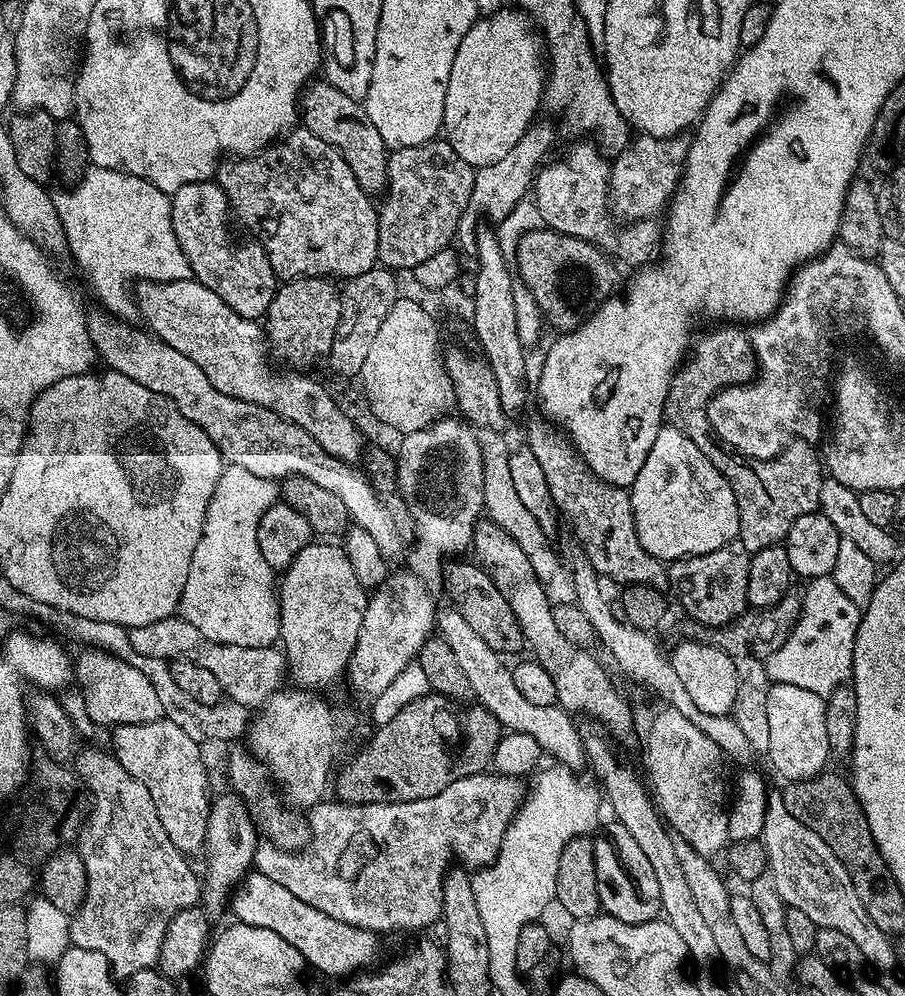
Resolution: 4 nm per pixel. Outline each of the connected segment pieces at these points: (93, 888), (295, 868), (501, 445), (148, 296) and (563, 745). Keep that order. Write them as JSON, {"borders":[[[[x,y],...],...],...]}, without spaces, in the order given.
{"borders":[[[[85,747],[76,754],[74,771],[79,776],[81,782],[84,783],[85,788],[87,788],[91,804],[88,818],[84,821],[84,826],[80,829],[78,837],[78,851],[82,858],[82,866],[86,866],[86,882],[88,883],[86,886],[86,898],[84,899],[84,904],[71,917],[68,925],[68,938],[73,948],[98,950],[98,954],[106,954],[109,969],[117,977],[127,978],[133,976],[138,970],[146,970],[153,967],[159,961],[160,947],[166,938],[166,930],[170,926],[170,922],[182,910],[197,907],[201,903],[202,880],[197,873],[196,876],[192,873],[192,868],[188,865],[189,857],[185,853],[178,851],[174,846],[174,842],[170,842],[170,834],[166,834],[166,830],[162,830],[162,822],[158,818],[158,810],[154,806],[154,798],[150,798],[150,790],[146,790],[146,786],[142,786],[142,782],[138,782],[138,778],[134,778],[120,765],[111,751],[99,752],[96,748],[86,749]]],[[[485,770],[450,782],[450,786],[446,786],[446,790],[442,790],[442,794],[434,794],[434,798],[407,800],[401,804],[346,804],[337,802],[332,798],[325,798],[319,804],[315,804],[313,808],[307,809],[306,819],[308,821],[310,839],[303,847],[299,850],[285,850],[272,842],[267,842],[268,844],[261,843],[256,850],[254,868],[255,871],[266,874],[266,878],[274,878],[274,882],[286,886],[286,890],[290,890],[290,894],[294,894],[294,898],[302,898],[302,902],[307,902],[310,906],[314,906],[314,910],[322,910],[322,914],[326,914],[330,918],[338,918],[338,922],[346,922],[350,926],[365,928],[367,932],[383,934],[383,932],[400,932],[403,928],[428,928],[435,920],[437,923],[442,916],[442,905],[444,902],[442,885],[450,868],[448,863],[452,860],[452,852],[462,863],[469,864],[469,866],[464,866],[472,870],[487,868],[488,865],[496,860],[507,828],[522,803],[520,783],[521,781],[515,776],[493,774],[491,771]]],[[[484,430],[479,433],[480,449],[484,459],[484,512],[492,523],[502,526],[518,546],[522,546],[522,552],[526,558],[530,558],[530,566],[534,566],[534,574],[541,584],[548,586],[560,572],[560,560],[552,549],[553,541],[542,532],[538,522],[528,510],[525,504],[518,498],[516,488],[513,485],[513,476],[510,475],[510,445],[500,430]]],[[[195,278],[174,282],[141,279],[134,288],[134,308],[144,315],[151,335],[186,354],[186,358],[195,362],[202,374],[210,378],[214,390],[230,398],[242,398],[242,402],[271,408],[274,414],[306,430],[306,434],[310,434],[328,454],[334,454],[334,458],[355,465],[363,457],[366,451],[364,436],[359,426],[336,405],[335,398],[318,381],[304,376],[308,374],[296,370],[279,372],[271,368],[265,329],[255,320],[234,314],[214,290],[202,286]]],[[[445,608],[445,612],[443,609],[436,617],[436,628],[454,652],[456,661],[462,666],[462,671],[470,682],[475,703],[494,714],[501,729],[518,734],[530,734],[530,738],[538,742],[541,753],[548,755],[549,752],[553,756],[553,761],[573,770],[585,767],[582,732],[576,729],[576,724],[572,721],[575,719],[557,703],[550,706],[534,706],[526,702],[526,697],[518,690],[518,686],[514,686],[511,667],[507,663],[504,665],[505,657],[490,650],[490,646],[482,642],[482,637],[466,623],[466,618],[462,618],[462,614],[458,614],[455,608]]]]}

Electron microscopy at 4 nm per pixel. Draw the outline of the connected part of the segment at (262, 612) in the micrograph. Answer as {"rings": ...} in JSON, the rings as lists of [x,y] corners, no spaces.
{"rings":[[[228,464],[218,478],[179,607],[184,619],[214,642],[271,648],[279,641],[278,576],[258,550],[258,522],[277,502],[277,481],[258,478],[243,466]]]}

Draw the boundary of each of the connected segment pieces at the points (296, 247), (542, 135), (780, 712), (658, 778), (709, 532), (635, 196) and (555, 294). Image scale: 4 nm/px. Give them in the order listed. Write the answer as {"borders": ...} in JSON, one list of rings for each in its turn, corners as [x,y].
{"borders":[[[[293,127],[283,142],[273,143],[254,156],[225,159],[217,167],[214,179],[226,194],[231,215],[240,219],[242,227],[265,236],[262,243],[272,257],[272,269],[277,277],[351,278],[377,267],[377,205],[372,205],[373,197],[358,186],[358,178],[354,178],[338,149],[322,142],[322,138],[308,128]]],[[[533,123],[522,138],[498,162],[490,162],[490,166],[475,169],[474,190],[472,204],[484,216],[489,216],[492,222],[499,222],[519,204],[520,200],[529,195],[534,184],[534,177],[538,169],[545,163],[548,151],[556,138],[556,132],[548,124]]],[[[773,683],[766,697],[766,714],[770,721],[770,746],[766,753],[772,759],[776,772],[785,781],[808,780],[819,776],[829,763],[826,742],[825,697],[801,686]]],[[[670,706],[661,709],[648,728],[648,741],[644,744],[651,791],[671,827],[689,840],[698,854],[716,858],[730,843],[727,832],[730,784],[724,781],[725,753],[694,726],[690,718],[678,714],[678,710]]],[[[660,427],[642,470],[638,470],[638,478],[630,485],[630,495],[638,538],[651,556],[662,561],[706,554],[739,537],[738,502],[730,482],[677,428]]],[[[637,135],[623,152],[611,161],[608,173],[608,202],[617,221],[651,220],[665,211],[684,175],[689,141],[683,135],[654,138]]],[[[539,230],[526,233],[520,238],[514,261],[520,267],[523,287],[532,292],[537,300],[541,316],[549,325],[552,323],[560,334],[580,327],[580,304],[599,306],[622,284],[616,273],[617,265],[596,245],[573,236],[564,236],[561,232]]]]}

